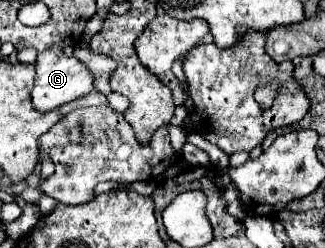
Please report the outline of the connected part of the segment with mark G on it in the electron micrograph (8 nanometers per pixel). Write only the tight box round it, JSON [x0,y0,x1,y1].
[33,47,93,111]

